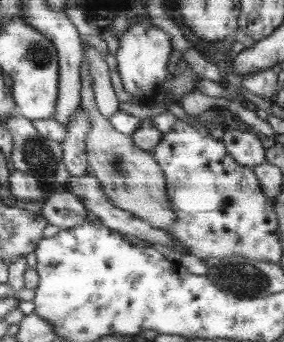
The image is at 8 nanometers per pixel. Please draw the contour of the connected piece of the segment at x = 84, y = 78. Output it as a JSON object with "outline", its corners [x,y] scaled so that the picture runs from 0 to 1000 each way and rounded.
{"outline":[[[296,161],[282,219],[289,243],[282,266],[285,313],[292,313],[289,325],[303,333],[313,365],[306,404],[299,404],[306,471],[317,488],[313,506],[356,532],[363,564],[370,564],[377,579],[384,579],[384,588],[391,588],[405,605],[426,608],[430,614],[507,640],[539,664],[567,667],[570,673],[602,667],[602,655],[616,658],[616,649],[623,649],[623,629],[616,629],[613,608],[602,605],[602,594],[595,594],[595,576],[588,576],[585,518],[574,512],[560,477],[546,471],[535,444],[489,436],[489,430],[472,421],[465,395],[437,395],[433,389],[408,383],[387,365],[380,348],[345,325],[331,292],[327,231],[320,213],[313,213],[310,187],[296,173]]]}

